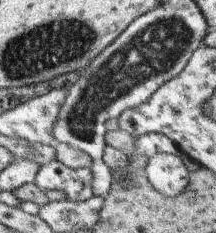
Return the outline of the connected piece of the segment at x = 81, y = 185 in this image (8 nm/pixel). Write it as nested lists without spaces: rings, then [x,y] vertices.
[[[54,159],[39,167],[34,183],[44,192],[61,189],[68,196],[66,200],[81,202],[93,196],[92,180],[91,168],[74,169]]]

